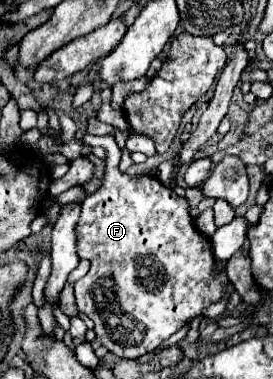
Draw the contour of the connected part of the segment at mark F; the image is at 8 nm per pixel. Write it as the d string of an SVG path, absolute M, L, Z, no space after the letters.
M87 134L83 142L89 146L101 146L107 152L105 158L105 174L101 186L85 196L81 202L81 216L75 228L77 234L77 254L91 262L89 272L75 282L75 298L79 312L87 314L95 322L95 340L105 346L111 354L119 358L139 358L143 354L153 352L159 344L163 344L171 334L175 334L185 322L199 316L203 308L219 302L223 294L229 292L229 310L233 310L241 296L229 284L227 274L213 274L213 252L209 240L195 228L187 208L187 200L177 196L173 190L165 188L159 178L145 176L129 176L117 170L121 152L119 146L113 144L113 136L91 136Z

